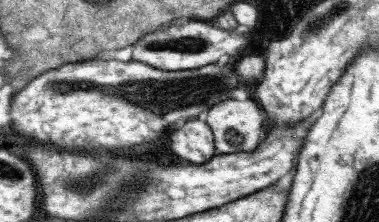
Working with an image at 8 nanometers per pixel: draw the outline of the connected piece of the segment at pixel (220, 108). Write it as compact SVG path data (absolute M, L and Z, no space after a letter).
M249 96L243 101L228 98L209 107L201 116L213 135L213 146L218 154L251 152L256 149L267 128L264 111L254 99Z

